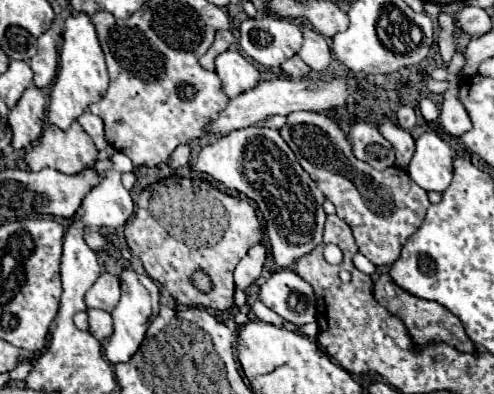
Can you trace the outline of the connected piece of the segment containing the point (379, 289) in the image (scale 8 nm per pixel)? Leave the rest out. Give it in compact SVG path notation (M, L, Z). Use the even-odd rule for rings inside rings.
M382 273L376 283L374 283L374 297L380 305L384 305L390 313L398 315L400 319L404 319L408 333L412 335L412 339L418 345L430 343L430 341L446 341L448 345L456 347L458 351L474 351L476 345L468 339L464 325L460 323L460 319L456 319L456 315L452 315L444 305L436 303L436 301L428 301L428 299L420 299L408 291L404 291L402 287L396 287L396 283L392 283L392 277L388 273Z

